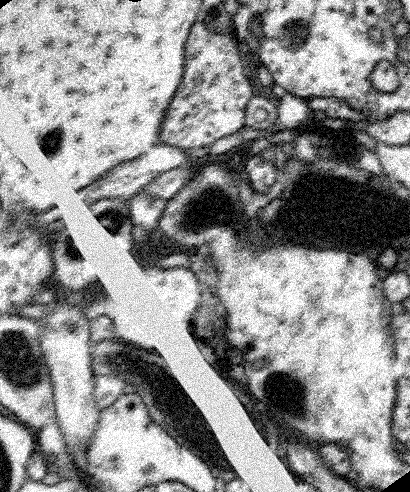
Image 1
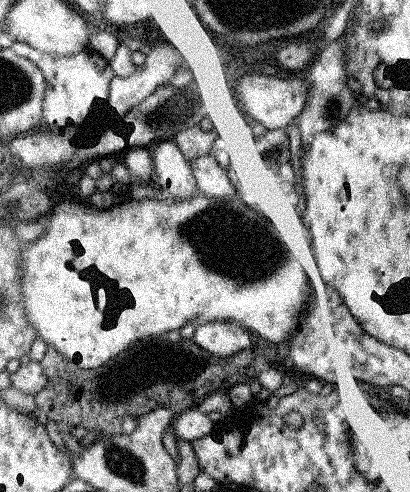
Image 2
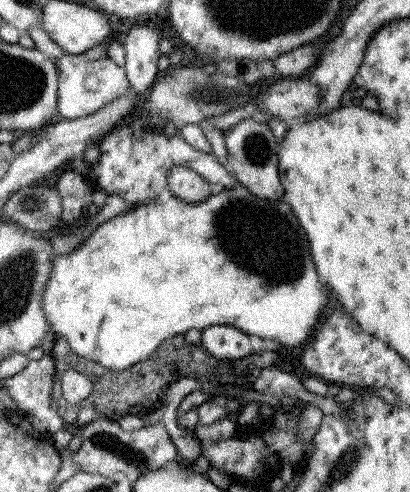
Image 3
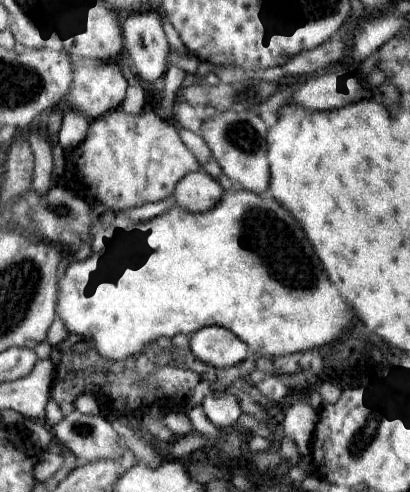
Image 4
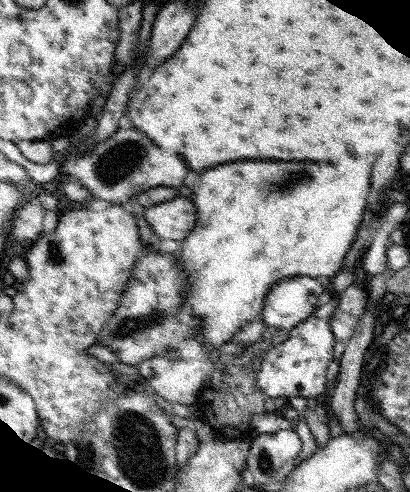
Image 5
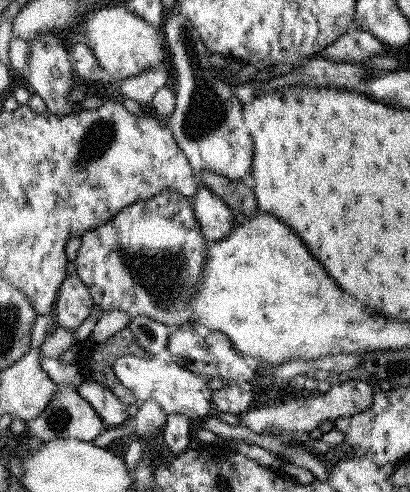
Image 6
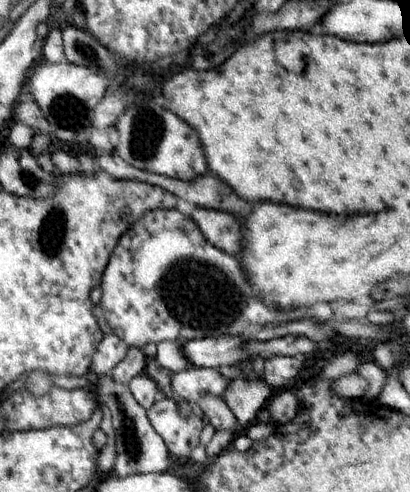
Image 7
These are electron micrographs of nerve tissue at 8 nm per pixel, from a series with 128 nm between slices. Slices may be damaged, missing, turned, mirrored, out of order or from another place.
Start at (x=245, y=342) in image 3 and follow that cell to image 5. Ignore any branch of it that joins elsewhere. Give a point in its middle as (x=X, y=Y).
(x=292, y=301)

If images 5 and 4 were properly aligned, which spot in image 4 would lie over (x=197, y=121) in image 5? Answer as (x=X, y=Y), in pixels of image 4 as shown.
(x=300, y=165)

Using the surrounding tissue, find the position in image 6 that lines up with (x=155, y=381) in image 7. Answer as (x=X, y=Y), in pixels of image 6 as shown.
(x=105, y=352)

